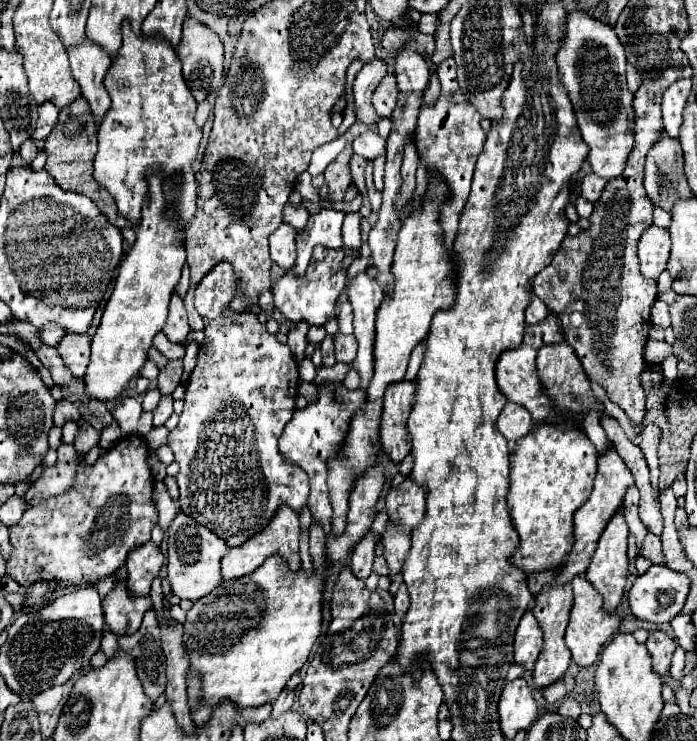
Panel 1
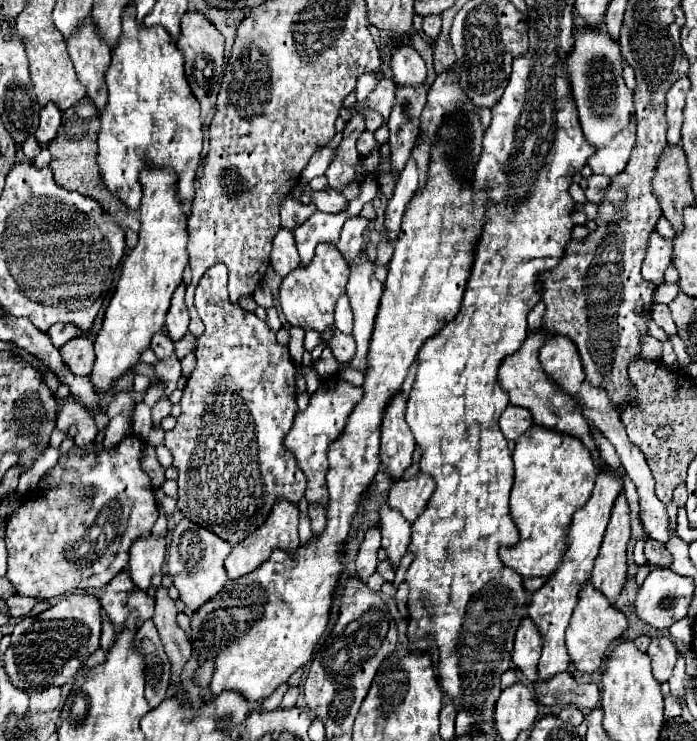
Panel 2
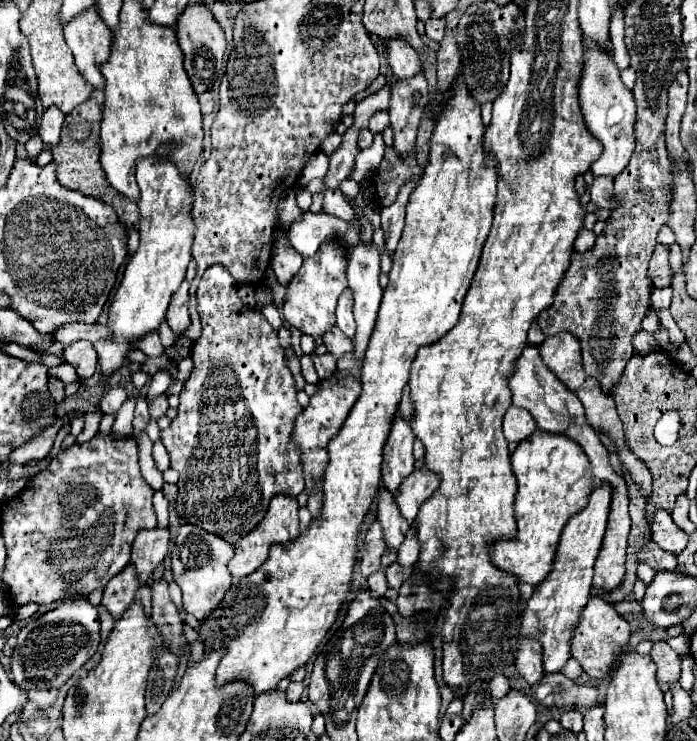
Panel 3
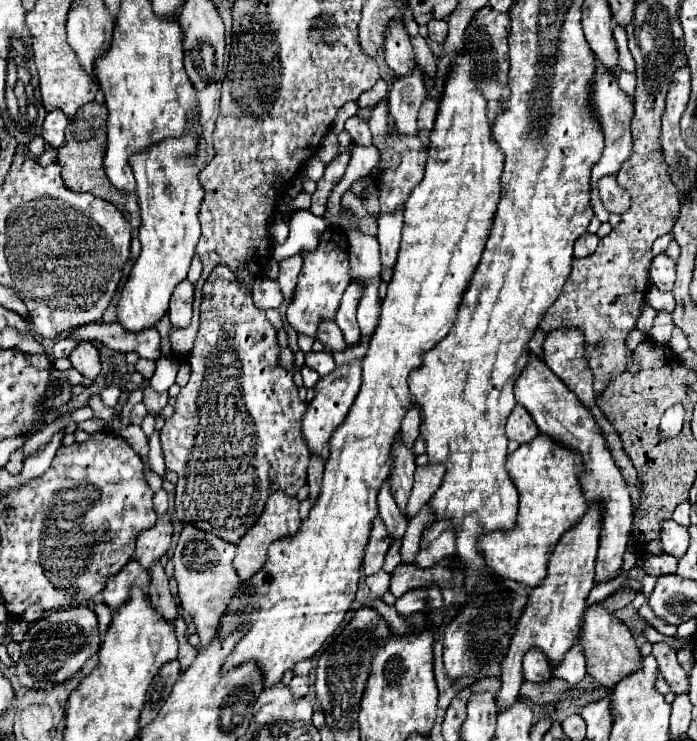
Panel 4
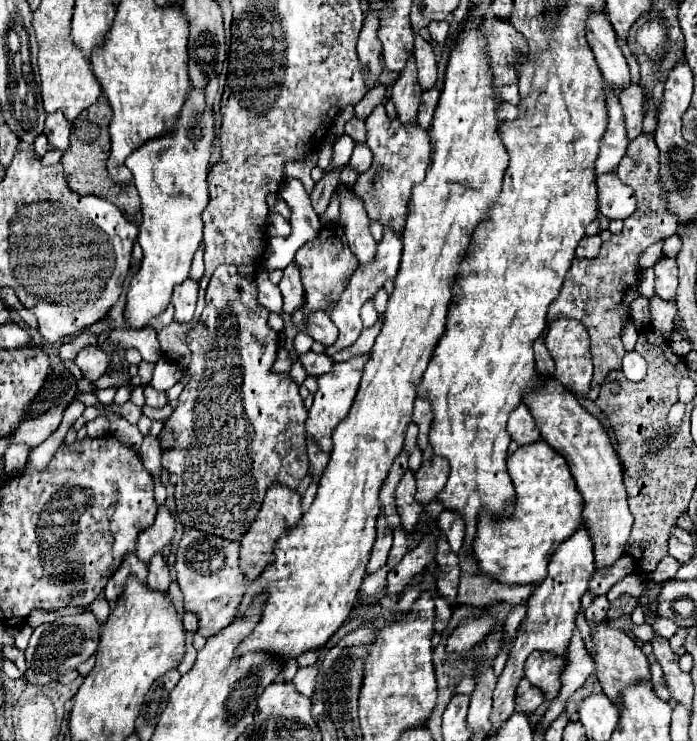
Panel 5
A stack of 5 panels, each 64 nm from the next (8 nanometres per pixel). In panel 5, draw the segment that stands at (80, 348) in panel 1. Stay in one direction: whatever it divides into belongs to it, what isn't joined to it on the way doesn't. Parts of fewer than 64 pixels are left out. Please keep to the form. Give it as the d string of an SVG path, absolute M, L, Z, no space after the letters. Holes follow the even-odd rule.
M98 344L94 346L84 346L78 356L74 358L76 366L82 370L82 376L90 382L98 380L106 368L108 368L108 356L102 352L102 348Z

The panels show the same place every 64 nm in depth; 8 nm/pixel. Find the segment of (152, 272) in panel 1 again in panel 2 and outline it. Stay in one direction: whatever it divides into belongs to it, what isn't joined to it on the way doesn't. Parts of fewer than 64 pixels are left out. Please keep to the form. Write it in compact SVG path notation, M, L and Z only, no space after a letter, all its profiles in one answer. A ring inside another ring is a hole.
M168 168L144 170L140 174L140 184L144 190L140 208L140 238L124 258L116 292L110 298L102 328L94 340L96 360L90 372L90 382L96 388L110 388L140 362L142 352L150 348L152 336L164 328L172 292L180 286L182 272L188 264L186 212L176 198L176 174Z

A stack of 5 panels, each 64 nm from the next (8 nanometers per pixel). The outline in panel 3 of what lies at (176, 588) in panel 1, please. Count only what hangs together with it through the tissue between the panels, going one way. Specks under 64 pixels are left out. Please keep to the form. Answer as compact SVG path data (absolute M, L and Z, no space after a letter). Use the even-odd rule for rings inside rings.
M182 524L178 530L178 536L174 540L174 550L170 556L174 582L182 590L182 604L184 610L194 614L198 620L206 618L224 598L224 592L232 586L232 576L226 568L228 560L234 554L234 546L224 542L216 534L208 534L206 530L200 530L200 526Z

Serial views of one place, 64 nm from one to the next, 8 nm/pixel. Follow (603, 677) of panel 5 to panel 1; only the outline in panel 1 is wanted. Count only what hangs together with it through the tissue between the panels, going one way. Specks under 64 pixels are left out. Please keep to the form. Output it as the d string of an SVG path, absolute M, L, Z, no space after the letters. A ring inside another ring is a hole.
M580 574L574 576L572 580L572 592L574 592L574 606L570 610L570 622L568 622L568 630L564 636L564 642L568 646L568 650L572 652L572 660L578 666L590 666L596 662L600 648L604 644L610 642L610 638L618 632L620 626L620 616L616 614L608 614L602 610L602 602L600 602L600 594L592 588L592 584Z

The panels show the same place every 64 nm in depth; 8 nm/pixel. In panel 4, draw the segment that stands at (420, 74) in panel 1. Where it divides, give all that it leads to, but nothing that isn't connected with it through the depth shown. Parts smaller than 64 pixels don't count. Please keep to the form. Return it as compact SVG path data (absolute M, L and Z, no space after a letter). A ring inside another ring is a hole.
M394 18L390 22L390 28L386 30L384 50L386 50L386 64L396 72L396 76L408 76L416 68L414 50L404 26L400 24L400 18Z

